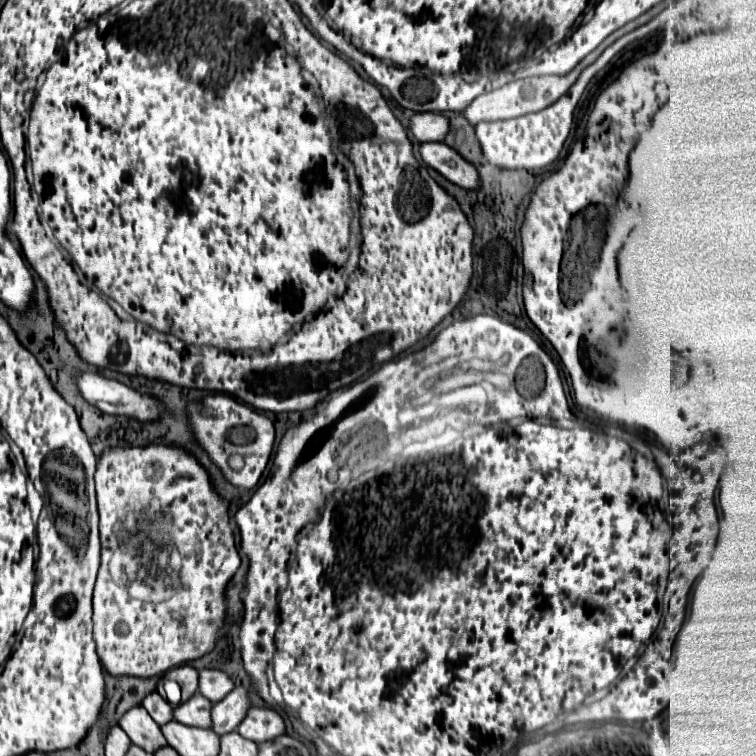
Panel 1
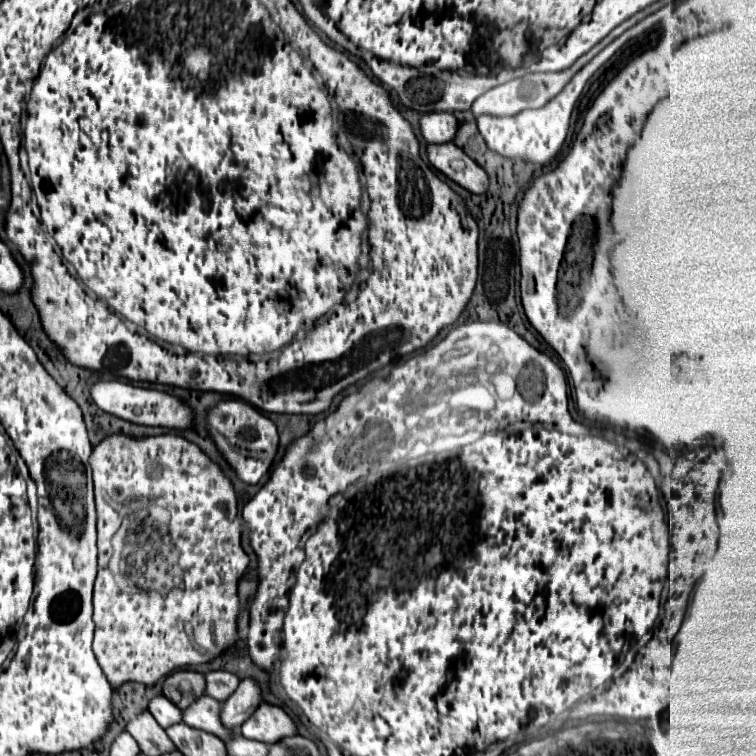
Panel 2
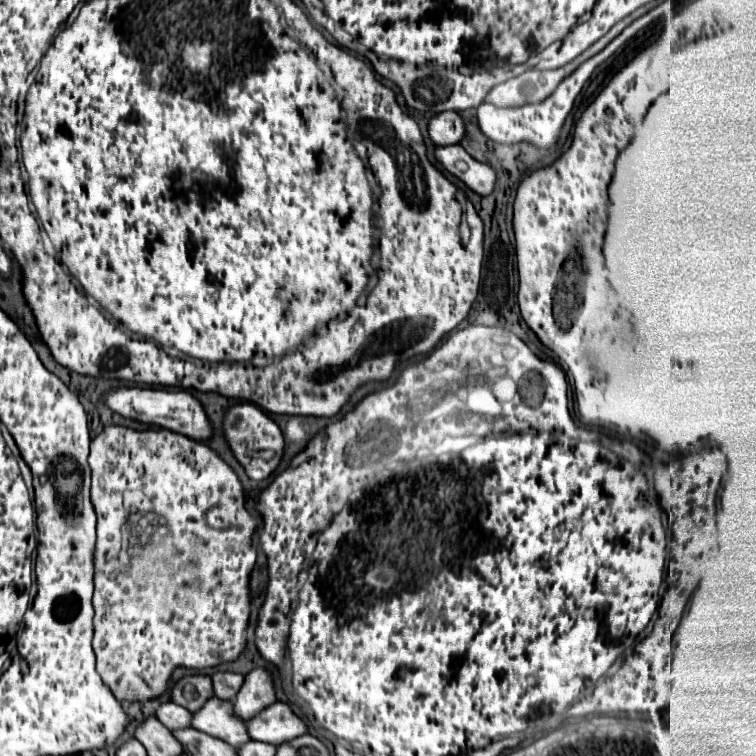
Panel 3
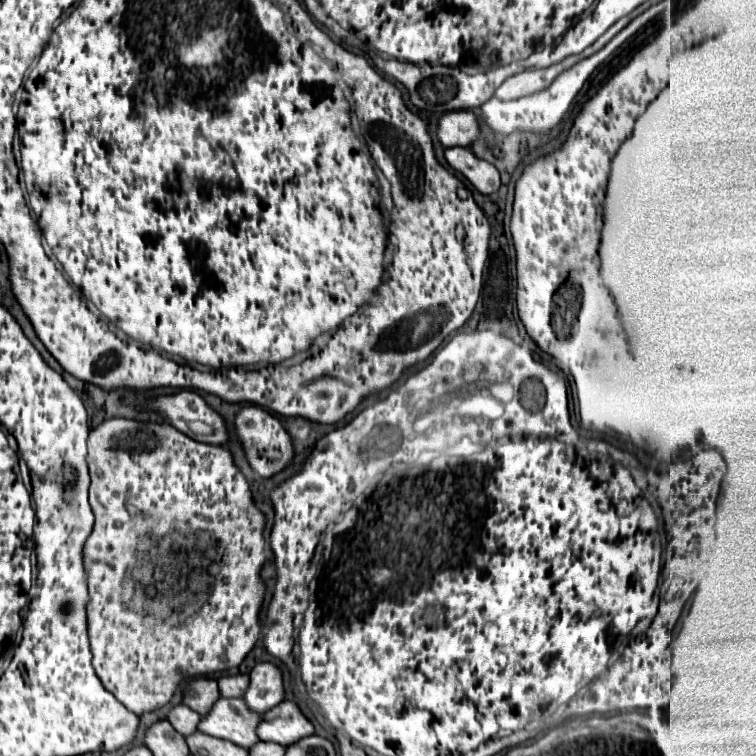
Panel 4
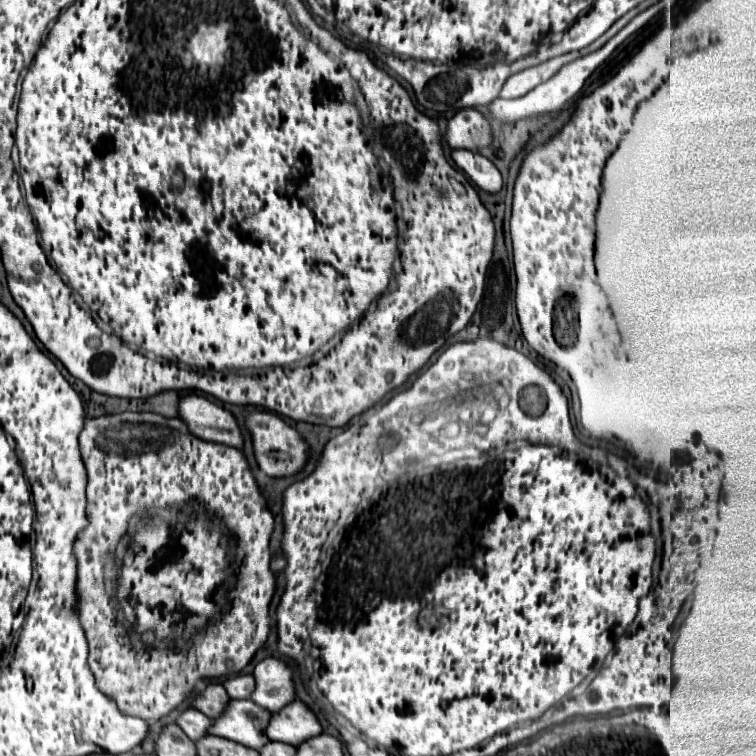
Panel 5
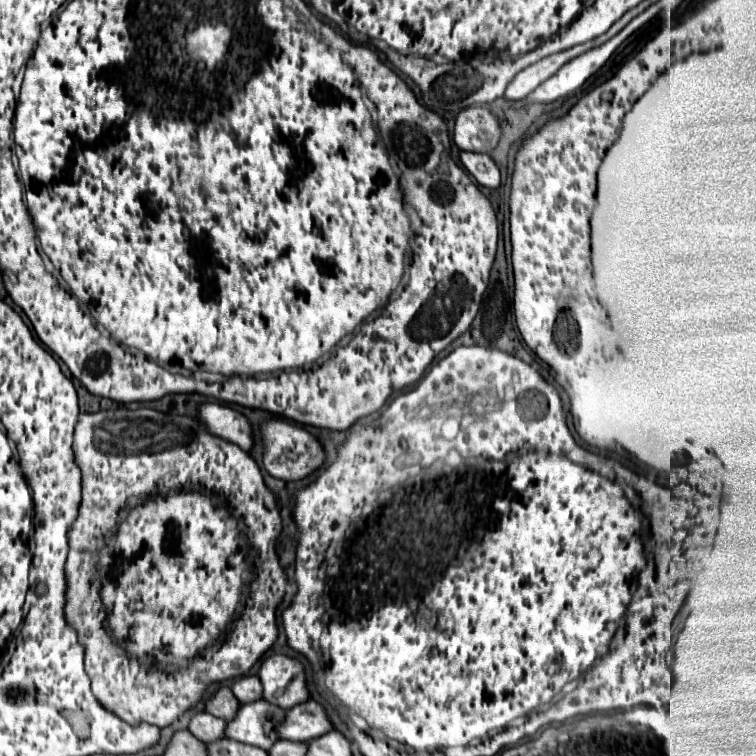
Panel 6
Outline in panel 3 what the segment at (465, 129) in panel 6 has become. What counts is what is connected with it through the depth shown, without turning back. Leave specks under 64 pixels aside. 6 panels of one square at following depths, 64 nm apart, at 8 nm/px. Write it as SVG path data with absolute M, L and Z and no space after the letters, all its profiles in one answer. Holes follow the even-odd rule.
M440 112L428 122L428 136L436 146L458 144L464 136L464 122L456 112Z

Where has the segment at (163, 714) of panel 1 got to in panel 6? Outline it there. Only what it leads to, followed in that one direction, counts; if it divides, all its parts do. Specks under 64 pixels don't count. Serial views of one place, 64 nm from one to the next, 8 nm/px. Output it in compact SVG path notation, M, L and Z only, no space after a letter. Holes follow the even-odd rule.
M198 712L188 722L188 730L202 742L224 738L224 726L226 726L224 720L208 716L208 712Z

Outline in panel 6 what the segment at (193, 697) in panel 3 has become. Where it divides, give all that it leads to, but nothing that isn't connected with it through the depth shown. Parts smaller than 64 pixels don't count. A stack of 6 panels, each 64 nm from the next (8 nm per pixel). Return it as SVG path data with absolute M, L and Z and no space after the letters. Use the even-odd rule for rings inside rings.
M218 688L210 700L206 700L206 706L204 710L208 710L208 714L216 716L216 718L222 718L222 720L232 720L234 714L236 714L236 708L238 708L238 700L236 696L230 692L230 688Z

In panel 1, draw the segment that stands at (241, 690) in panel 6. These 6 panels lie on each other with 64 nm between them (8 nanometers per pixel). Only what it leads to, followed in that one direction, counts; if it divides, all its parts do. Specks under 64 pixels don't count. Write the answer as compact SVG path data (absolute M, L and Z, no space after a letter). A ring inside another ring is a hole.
M202 670L200 672L198 692L202 696L206 696L212 704L222 700L232 688L234 688L234 684L224 672L220 672L220 670Z

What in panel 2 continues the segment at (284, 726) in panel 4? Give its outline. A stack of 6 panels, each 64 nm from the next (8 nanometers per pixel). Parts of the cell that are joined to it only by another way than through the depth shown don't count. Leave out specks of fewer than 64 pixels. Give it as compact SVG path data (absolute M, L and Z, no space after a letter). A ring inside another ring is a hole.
M260 704L254 710L254 714L240 726L240 732L244 738L258 740L264 744L274 744L280 738L294 736L296 726L282 708L270 706L270 704Z

